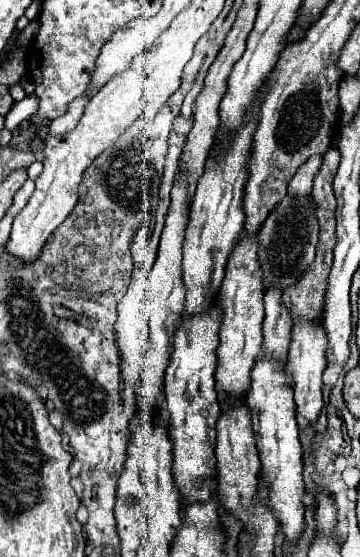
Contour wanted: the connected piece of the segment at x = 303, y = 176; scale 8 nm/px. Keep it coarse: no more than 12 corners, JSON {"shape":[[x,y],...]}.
{"shape":[[322,156],[310,157],[288,185],[290,197],[312,197]]}

